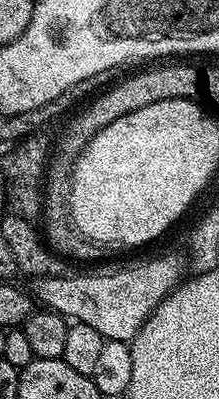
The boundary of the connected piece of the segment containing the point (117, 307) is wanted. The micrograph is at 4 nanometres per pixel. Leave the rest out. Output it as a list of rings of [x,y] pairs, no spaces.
[[[161,255],[122,271],[105,271],[102,275],[47,275],[33,284],[32,294],[42,308],[57,311],[73,323],[91,325],[95,333],[117,343],[128,344],[151,317],[156,307],[183,282],[186,264],[177,255]]]

